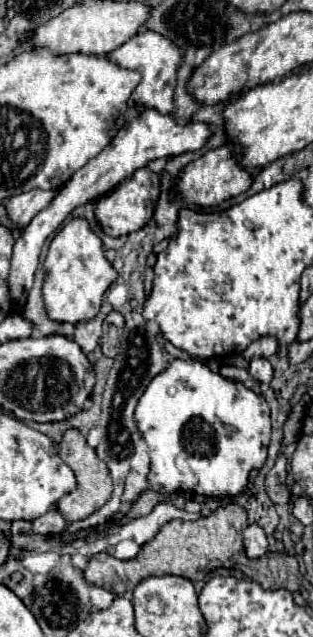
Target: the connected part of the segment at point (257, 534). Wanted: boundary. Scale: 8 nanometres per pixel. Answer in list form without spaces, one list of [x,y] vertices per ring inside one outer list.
[[[250,524],[244,530],[244,550],[248,558],[260,558],[268,552],[268,540],[258,524]]]

